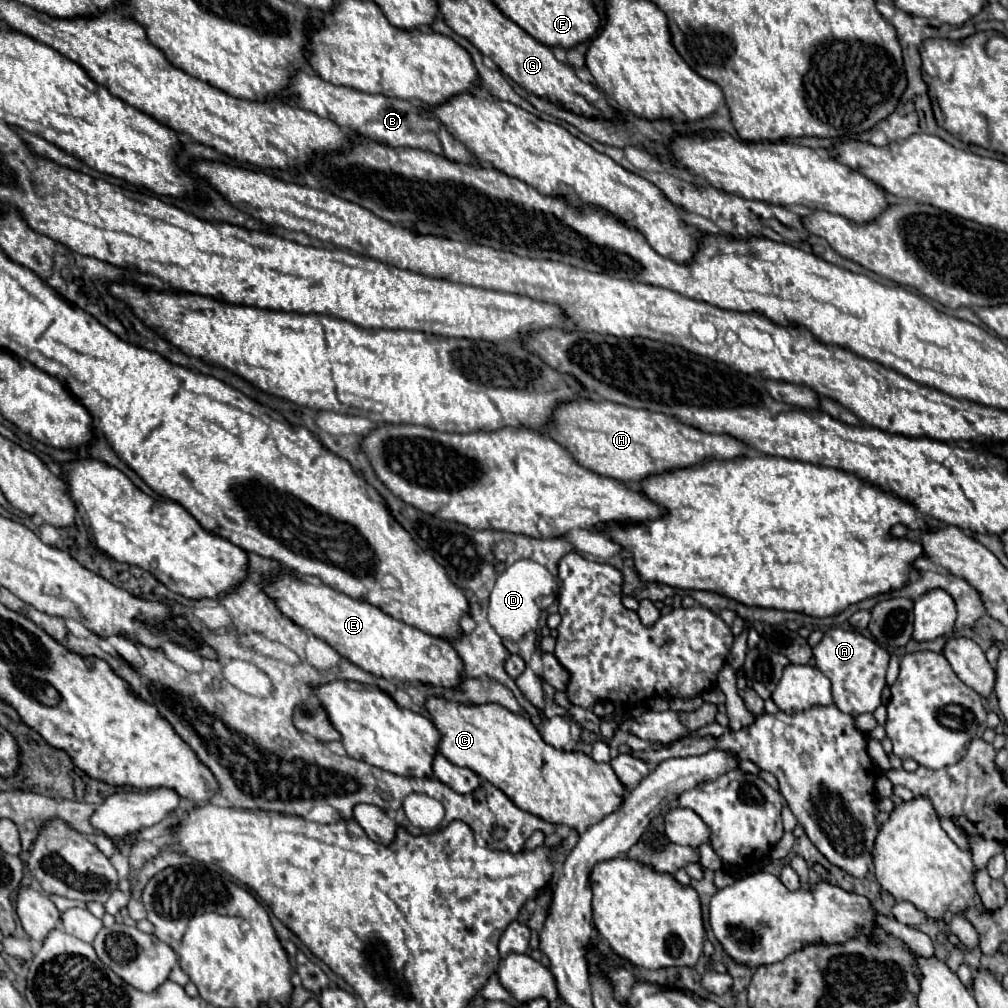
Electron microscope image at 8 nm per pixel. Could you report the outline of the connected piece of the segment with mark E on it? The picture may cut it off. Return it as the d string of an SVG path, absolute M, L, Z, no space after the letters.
M277 576L265 586L265 592L277 602L277 608L315 634L343 658L379 678L397 678L403 684L431 684L439 688L457 688L463 682L463 660L443 638L431 636L405 622L391 618L377 606L345 596L331 586L313 586L291 576Z

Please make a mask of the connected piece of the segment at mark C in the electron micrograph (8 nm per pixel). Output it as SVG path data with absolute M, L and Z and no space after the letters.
M429 698L425 702L427 712L433 718L435 726L441 732L441 742L439 742L439 752L453 764L471 768L485 780L489 780L493 786L497 786L501 792L507 794L521 810L531 812L545 822L551 824L565 824L579 834L585 832L585 828L591 828L601 820L601 816L609 816L621 800L625 800L625 786L613 772L613 768L605 762L595 762L589 754L585 752L567 752L553 748L547 744L533 722L521 714L513 714L507 708L499 704L483 704L483 706L463 706L455 702L447 702L443 698Z

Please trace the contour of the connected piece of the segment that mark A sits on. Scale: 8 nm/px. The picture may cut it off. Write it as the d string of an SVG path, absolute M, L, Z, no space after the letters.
M829 628L823 634L823 640L813 648L813 656L817 668L831 680L833 704L841 712L853 718L865 712L875 712L875 708L881 704L881 690L885 686L885 672L889 664L889 652L885 648L857 630Z

